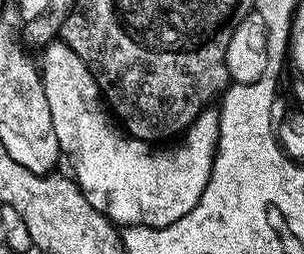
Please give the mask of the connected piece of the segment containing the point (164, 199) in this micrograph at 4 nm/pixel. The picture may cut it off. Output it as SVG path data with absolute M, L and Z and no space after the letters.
M53 42L43 49L42 75L46 102L50 102L50 118L54 121L54 134L58 134L60 151L76 167L74 179L83 190L84 196L94 206L94 210L103 212L117 226L139 226L141 228L161 228L178 222L194 206L206 190L206 182L210 180L216 147L220 137L220 114L215 107L209 106L198 114L195 122L182 133L175 142L167 146L139 140L128 135L123 127L108 128L114 124L113 117L100 94L100 88L92 77L92 71L82 62L70 46L63 42Z

